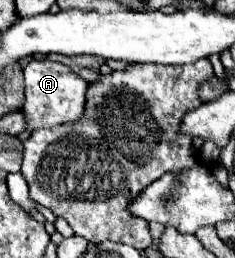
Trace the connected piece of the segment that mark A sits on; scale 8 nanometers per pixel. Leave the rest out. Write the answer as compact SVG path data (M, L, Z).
M48 58L30 60L24 68L26 78L26 98L22 104L22 114L26 114L26 132L36 132L38 128L60 126L66 122L74 122L82 116L86 104L88 82L74 74L68 66L60 62L52 62Z

